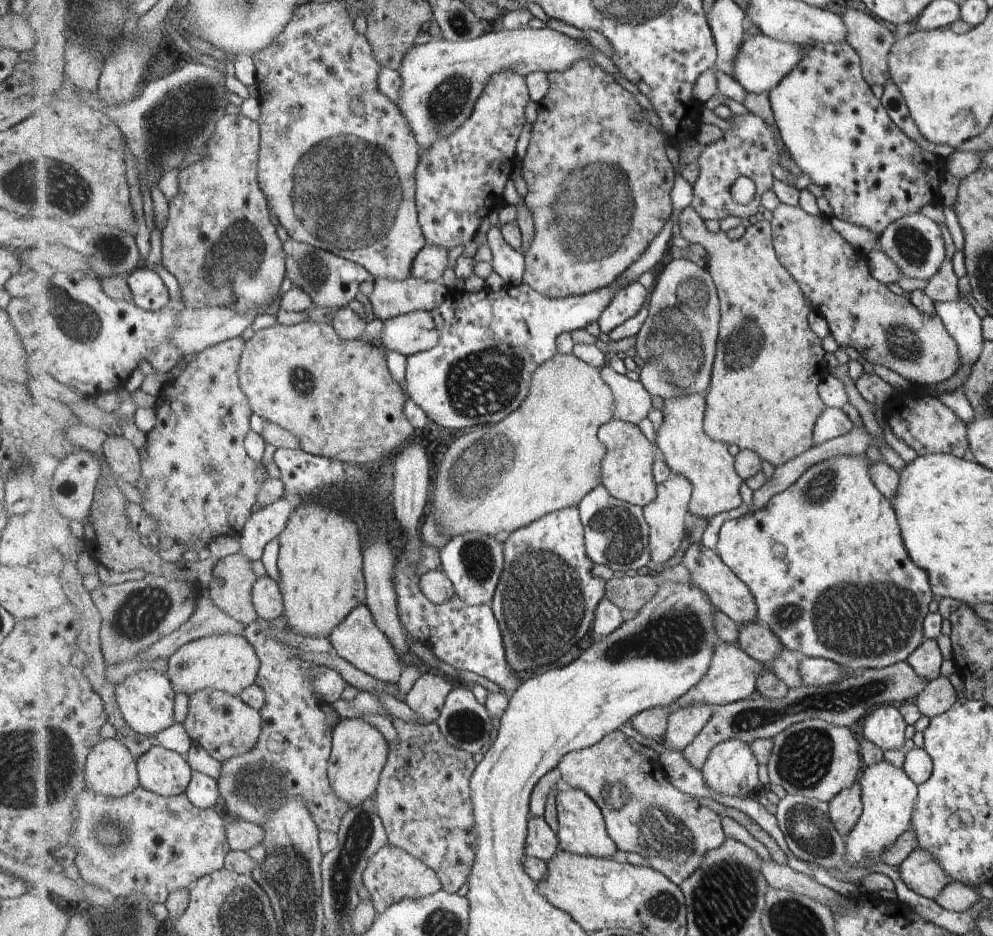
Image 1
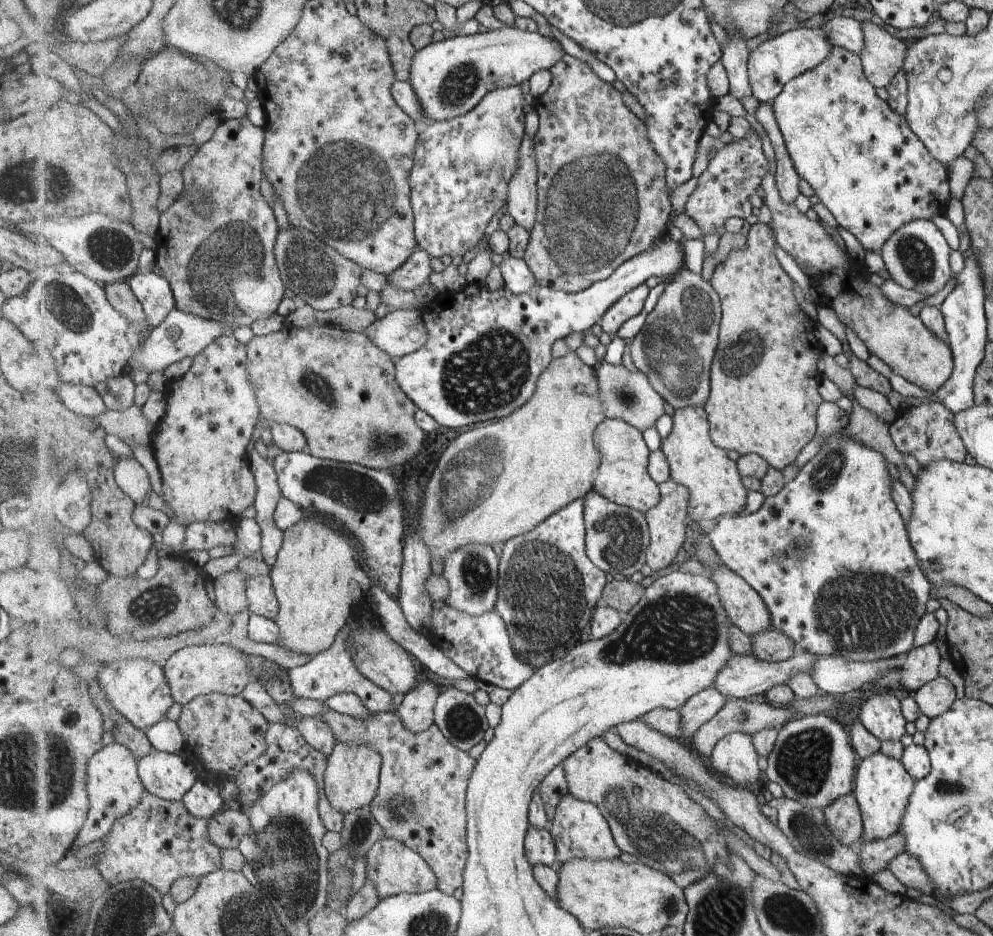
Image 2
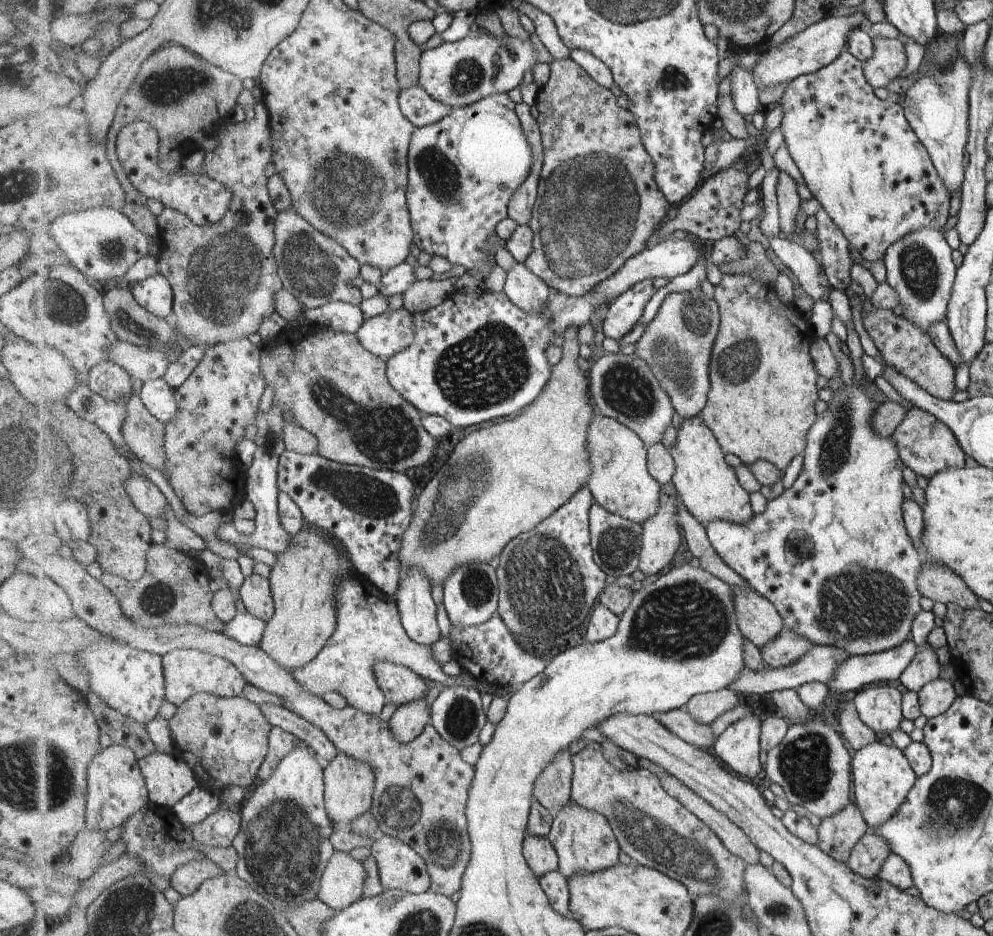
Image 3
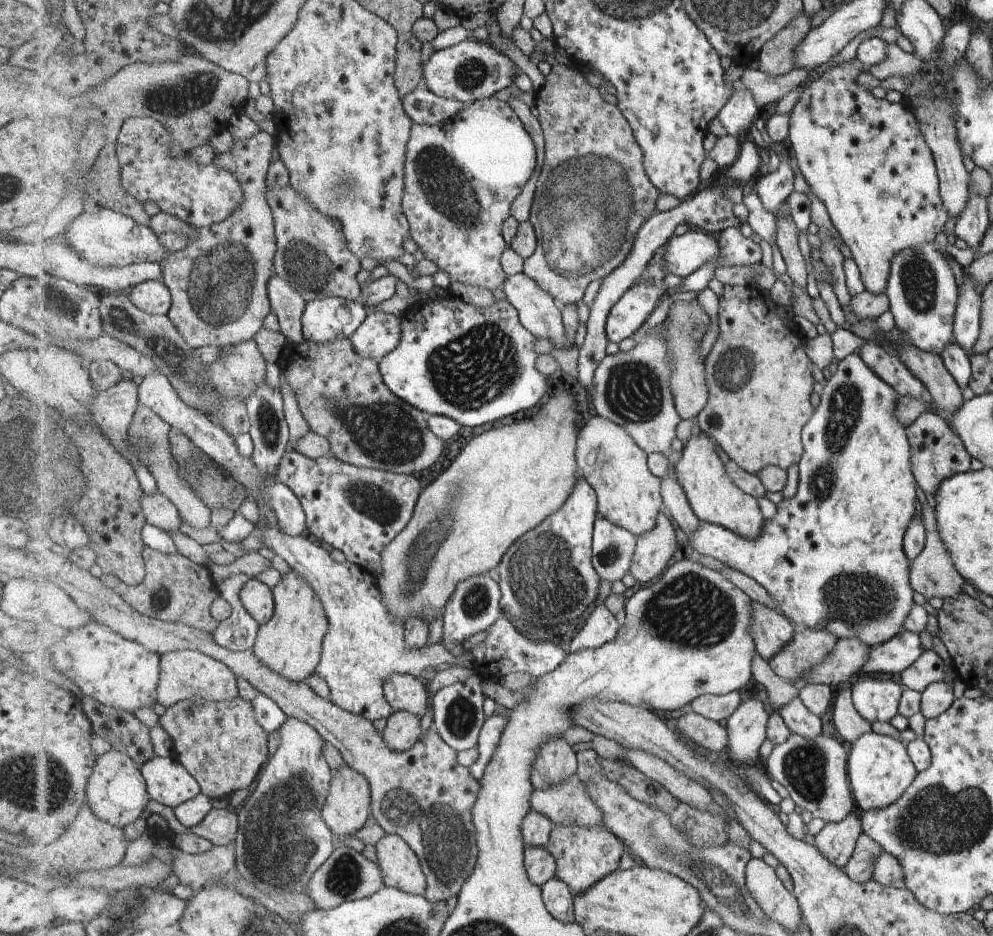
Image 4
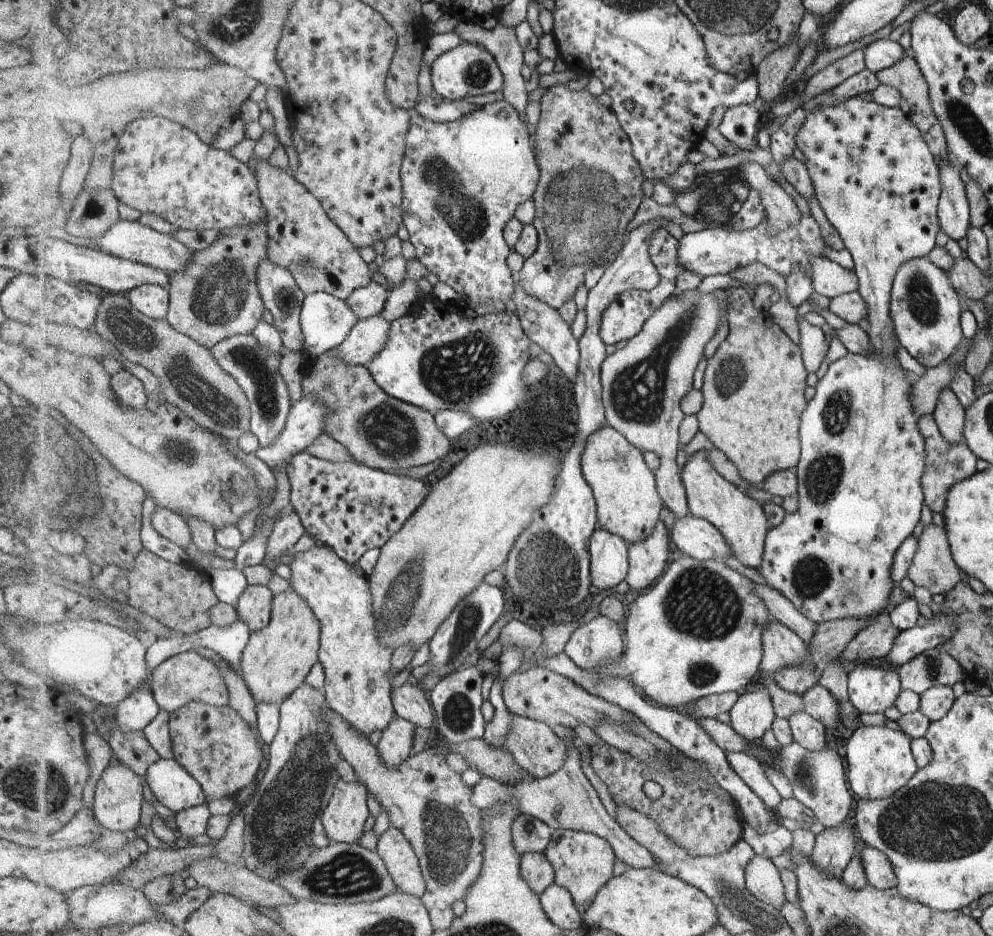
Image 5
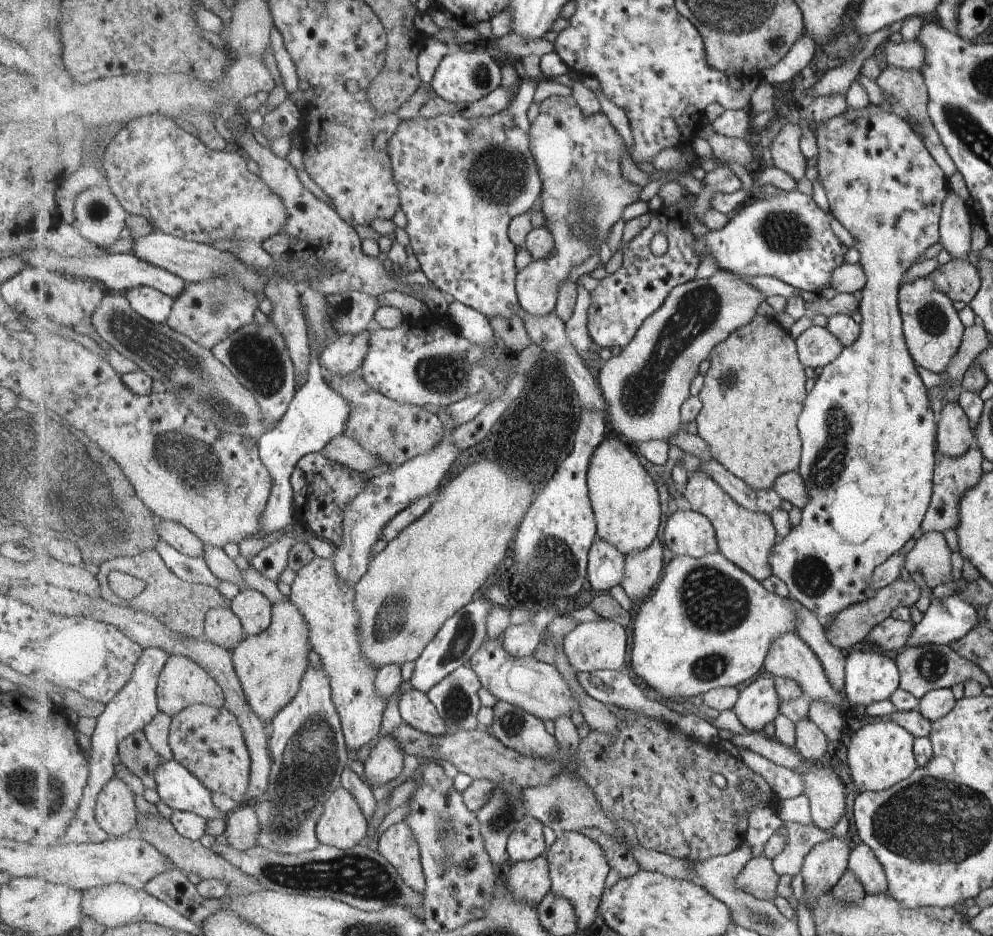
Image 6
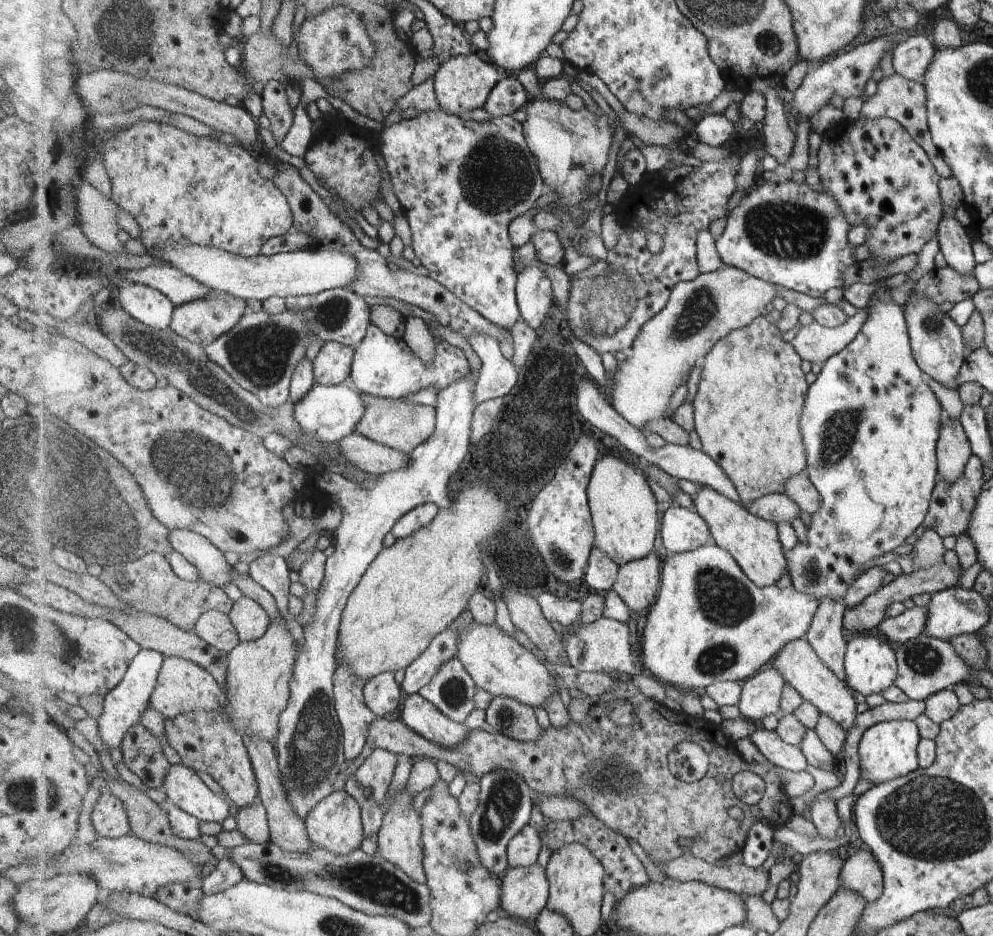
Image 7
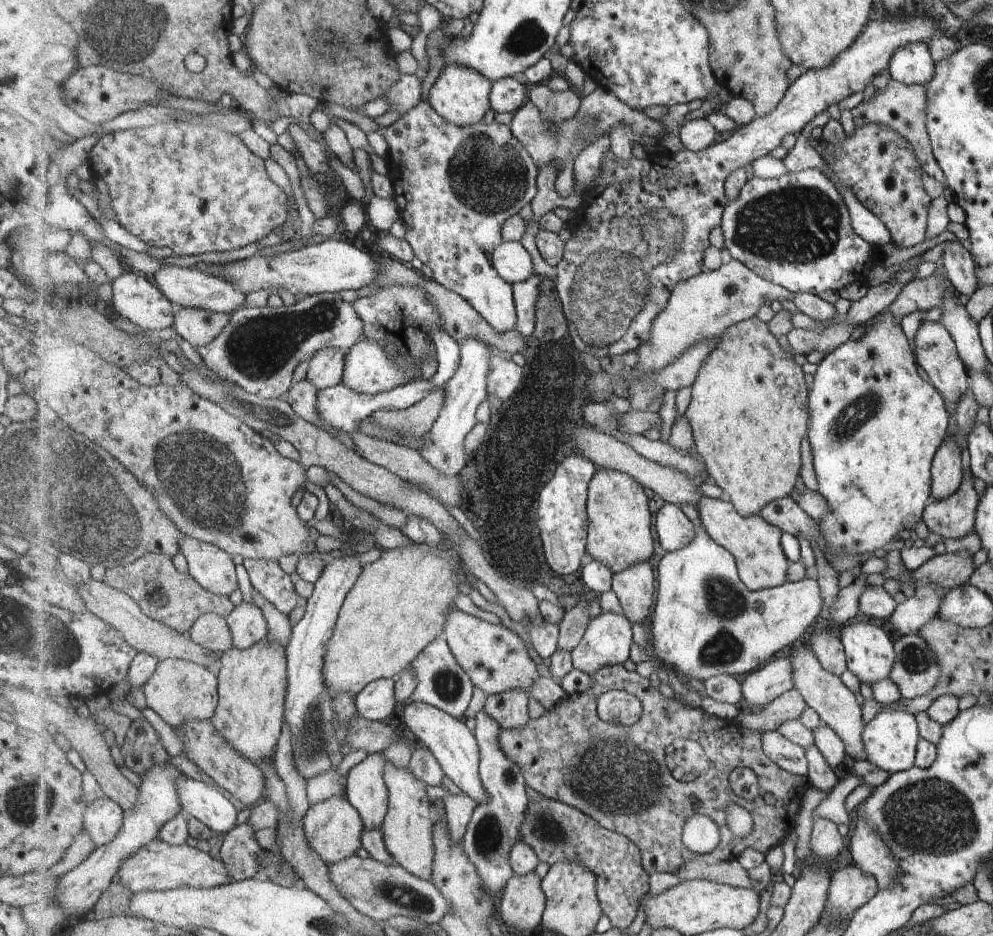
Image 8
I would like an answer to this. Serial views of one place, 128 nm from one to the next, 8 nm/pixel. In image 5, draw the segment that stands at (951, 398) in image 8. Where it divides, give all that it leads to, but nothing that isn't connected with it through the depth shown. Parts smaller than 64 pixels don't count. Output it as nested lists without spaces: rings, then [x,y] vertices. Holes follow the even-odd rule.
[[[928,258],[906,261],[896,273],[890,296],[890,318],[895,340],[926,370],[944,363],[964,337],[959,330],[959,302],[945,271],[935,268]]]

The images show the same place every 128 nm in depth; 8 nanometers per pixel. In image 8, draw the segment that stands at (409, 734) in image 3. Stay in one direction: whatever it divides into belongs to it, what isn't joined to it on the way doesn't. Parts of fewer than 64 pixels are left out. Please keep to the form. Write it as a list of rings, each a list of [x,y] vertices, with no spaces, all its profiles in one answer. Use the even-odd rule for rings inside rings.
[[[381,753],[369,754],[347,774],[345,796],[360,813],[364,829],[382,829],[390,793],[384,780],[387,760]]]

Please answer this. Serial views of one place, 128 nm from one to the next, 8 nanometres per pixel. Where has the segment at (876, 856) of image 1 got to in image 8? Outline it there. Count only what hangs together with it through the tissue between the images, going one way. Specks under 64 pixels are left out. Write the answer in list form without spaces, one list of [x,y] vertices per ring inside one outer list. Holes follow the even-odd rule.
[[[885,710],[866,724],[864,744],[868,761],[889,774],[900,775],[911,770],[911,764],[915,764],[915,742],[919,742],[919,726],[915,716],[906,711]]]

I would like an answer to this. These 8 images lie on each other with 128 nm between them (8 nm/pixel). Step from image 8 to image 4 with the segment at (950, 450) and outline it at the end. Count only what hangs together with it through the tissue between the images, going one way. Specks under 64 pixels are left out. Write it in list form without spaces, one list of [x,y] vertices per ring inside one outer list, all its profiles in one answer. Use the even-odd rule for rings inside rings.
[[[873,322],[870,323],[873,327],[875,334],[881,338],[880,345],[884,348],[885,352],[891,354],[891,356],[896,356],[901,364],[905,365],[905,368],[909,369],[909,372],[913,376],[917,377],[917,380],[921,381],[928,393],[930,394],[933,404],[935,404],[935,412],[937,416],[943,419],[947,425],[949,425],[949,418],[951,414],[961,407],[964,402],[961,399],[961,388],[953,380],[952,374],[944,366],[944,361],[941,360],[940,355],[931,354],[931,352],[923,352],[923,350],[917,350],[915,346],[911,346],[907,342],[907,338],[897,330],[893,328],[890,332],[883,332]]]

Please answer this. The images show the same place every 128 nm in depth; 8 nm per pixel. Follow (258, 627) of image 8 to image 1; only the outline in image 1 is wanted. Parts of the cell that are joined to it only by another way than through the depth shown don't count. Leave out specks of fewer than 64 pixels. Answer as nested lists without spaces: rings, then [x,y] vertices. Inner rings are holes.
[[[265,575],[252,588],[252,603],[260,619],[273,622],[285,613],[284,597],[277,580]]]

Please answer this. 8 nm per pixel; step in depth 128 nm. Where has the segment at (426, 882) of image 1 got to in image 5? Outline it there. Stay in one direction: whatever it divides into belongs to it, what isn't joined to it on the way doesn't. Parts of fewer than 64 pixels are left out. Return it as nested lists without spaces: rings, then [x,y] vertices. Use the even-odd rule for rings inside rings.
[[[395,827],[391,828],[379,836],[376,851],[386,863],[397,887],[403,893],[422,899],[428,886],[420,858],[404,833]]]

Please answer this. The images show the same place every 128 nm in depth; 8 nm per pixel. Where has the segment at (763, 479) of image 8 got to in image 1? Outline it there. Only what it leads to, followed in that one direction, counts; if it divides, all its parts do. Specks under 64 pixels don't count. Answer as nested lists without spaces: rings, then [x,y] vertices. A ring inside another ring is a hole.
[[[692,208],[679,216],[680,235],[689,244],[699,244],[709,255],[707,270],[715,282],[722,320],[720,342],[714,361],[712,386],[706,398],[705,433],[725,445],[755,450],[761,459],[775,468],[814,447],[814,427],[827,406],[818,387],[831,375],[821,338],[813,332],[807,316],[813,308],[806,304],[799,282],[789,273],[777,255],[772,222],[757,221],[738,240],[729,240],[727,232],[709,232],[705,220]]]

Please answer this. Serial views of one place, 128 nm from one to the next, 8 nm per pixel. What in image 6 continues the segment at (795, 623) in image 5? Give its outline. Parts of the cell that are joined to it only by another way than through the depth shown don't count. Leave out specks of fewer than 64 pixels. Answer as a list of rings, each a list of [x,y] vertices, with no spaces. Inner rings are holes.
[[[789,600],[800,610],[799,634],[821,660],[827,677],[836,690],[844,692],[846,658],[843,652],[829,642],[821,618],[804,606],[797,606],[795,600]]]

